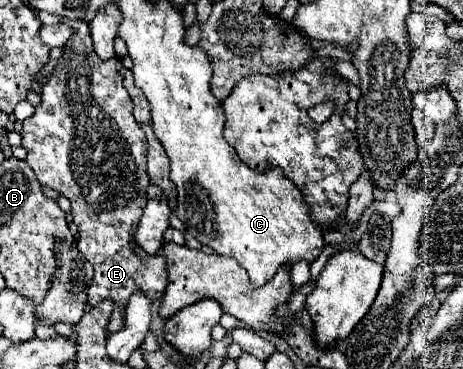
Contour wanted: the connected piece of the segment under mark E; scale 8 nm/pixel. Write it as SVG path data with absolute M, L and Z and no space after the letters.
M60 19L74 27L72 39L64 45L64 53L58 59L52 77L42 87L42 103L36 107L36 113L22 121L22 147L28 157L26 163L32 167L36 179L42 185L56 189L60 195L70 199L70 211L74 223L78 225L78 249L94 265L94 281L88 289L88 303L96 307L100 301L114 301L114 311L110 315L108 333L116 333L124 327L124 311L132 293L140 291L150 301L164 295L168 273L164 271L164 259L160 255L148 255L132 243L132 231L140 221L140 211L144 209L146 189L150 185L146 173L146 143L144 131L132 115L132 99L122 85L122 63L118 57L100 61L90 37L90 27L78 19Z

